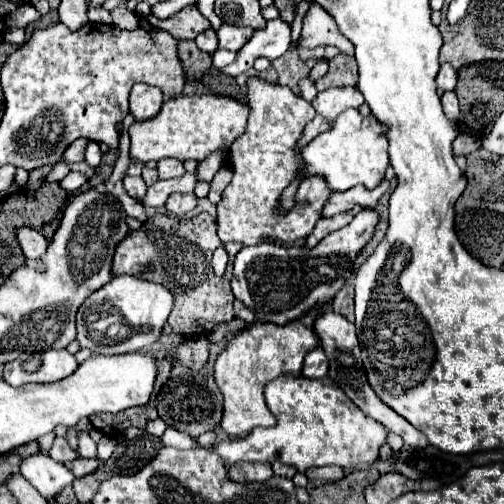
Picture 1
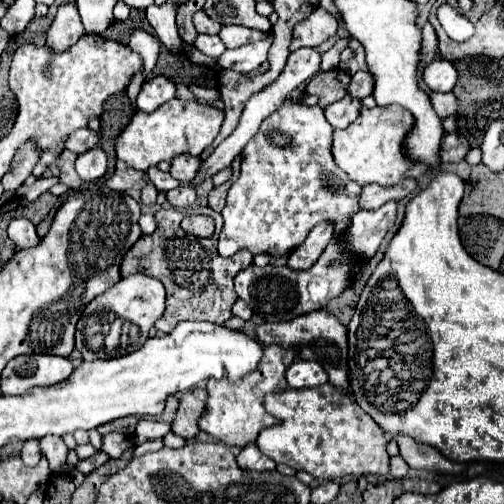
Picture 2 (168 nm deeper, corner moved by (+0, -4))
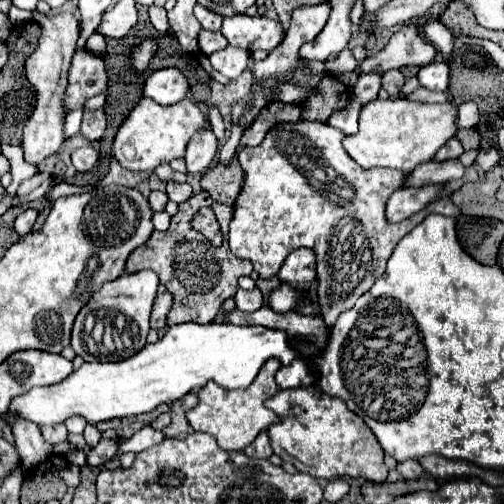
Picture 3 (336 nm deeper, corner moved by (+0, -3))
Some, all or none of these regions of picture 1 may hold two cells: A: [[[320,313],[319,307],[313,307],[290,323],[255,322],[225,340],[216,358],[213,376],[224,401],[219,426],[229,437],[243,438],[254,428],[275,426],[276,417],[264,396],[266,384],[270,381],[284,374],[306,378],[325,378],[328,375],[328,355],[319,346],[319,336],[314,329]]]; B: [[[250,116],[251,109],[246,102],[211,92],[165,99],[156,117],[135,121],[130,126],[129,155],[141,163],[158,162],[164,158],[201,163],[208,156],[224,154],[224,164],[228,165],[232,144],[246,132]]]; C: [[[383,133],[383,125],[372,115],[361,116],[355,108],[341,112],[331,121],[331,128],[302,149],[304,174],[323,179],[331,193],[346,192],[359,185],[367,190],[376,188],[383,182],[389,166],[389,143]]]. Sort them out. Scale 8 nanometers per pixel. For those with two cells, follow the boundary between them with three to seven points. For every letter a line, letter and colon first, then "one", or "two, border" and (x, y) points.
A: two, border (318, 346), (314, 347), (303, 358), (301, 374)
B: one
C: one

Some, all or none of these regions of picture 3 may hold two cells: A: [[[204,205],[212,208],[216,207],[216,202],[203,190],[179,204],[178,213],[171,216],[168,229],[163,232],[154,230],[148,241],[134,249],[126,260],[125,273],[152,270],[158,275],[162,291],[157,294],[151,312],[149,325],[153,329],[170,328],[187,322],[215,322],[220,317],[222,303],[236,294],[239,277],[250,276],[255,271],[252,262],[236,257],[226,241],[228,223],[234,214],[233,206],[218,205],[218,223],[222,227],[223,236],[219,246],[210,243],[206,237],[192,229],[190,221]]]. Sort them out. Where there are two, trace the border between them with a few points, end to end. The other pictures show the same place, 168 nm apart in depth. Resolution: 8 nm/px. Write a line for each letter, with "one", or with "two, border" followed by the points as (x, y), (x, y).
A: two, border (162, 289), (167, 291), (172, 298), (171, 306), (165, 317), (165, 325), (167, 327)

